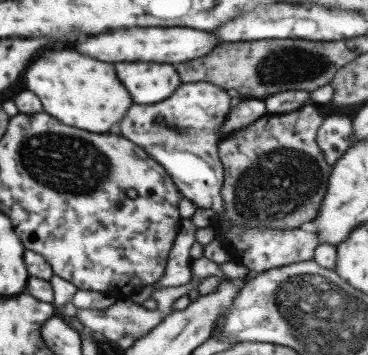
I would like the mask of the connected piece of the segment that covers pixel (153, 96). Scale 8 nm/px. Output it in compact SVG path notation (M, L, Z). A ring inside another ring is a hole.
M119 62L115 64L119 80L129 90L135 104L155 104L171 96L182 83L171 64Z

